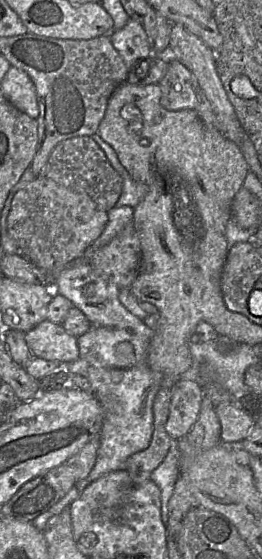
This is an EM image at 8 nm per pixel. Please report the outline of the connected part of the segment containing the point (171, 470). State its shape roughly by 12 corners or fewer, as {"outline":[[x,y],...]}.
{"outline":[[178,441],[149,478],[161,492],[161,519],[168,522],[168,502],[179,476]]}

